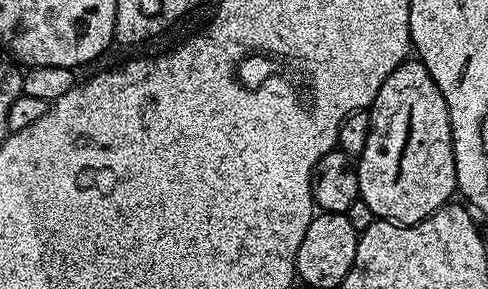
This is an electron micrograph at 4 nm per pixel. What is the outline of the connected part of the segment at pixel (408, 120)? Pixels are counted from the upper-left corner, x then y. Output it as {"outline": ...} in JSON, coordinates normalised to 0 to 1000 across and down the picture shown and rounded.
{"outline":[[[840,201],[816,228],[777,298],[777,325],[764,343],[760,384],[756,388],[756,460],[752,464],[752,505],[744,505],[744,533],[730,543],[732,612],[736,616],[736,682],[752,713],[760,713],[766,751],[777,761],[801,761],[809,775],[857,775],[873,761],[885,734],[906,720],[910,706],[922,702],[936,664],[936,592],[932,588],[932,533],[928,529],[928,443],[920,433],[920,370],[900,311],[900,298],[883,270],[883,256],[871,239],[861,204]]]}

